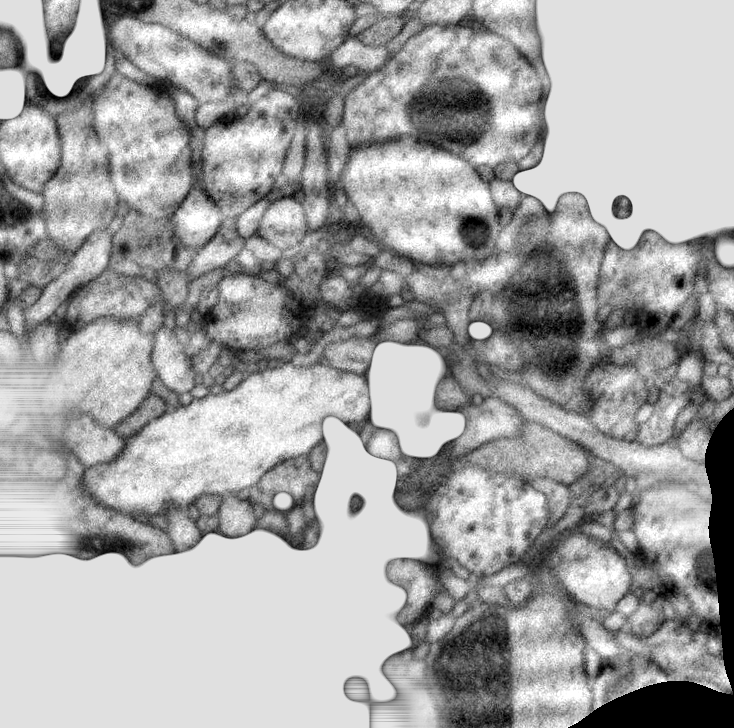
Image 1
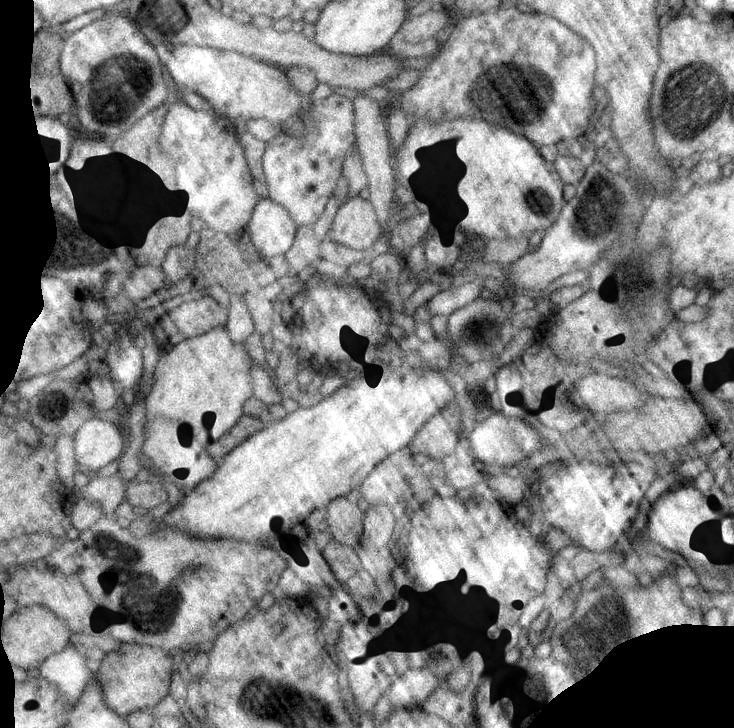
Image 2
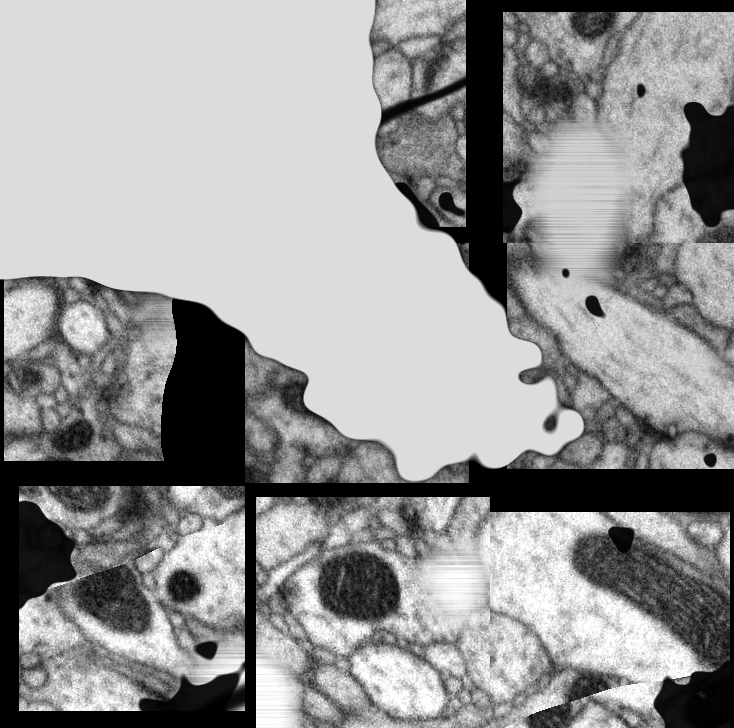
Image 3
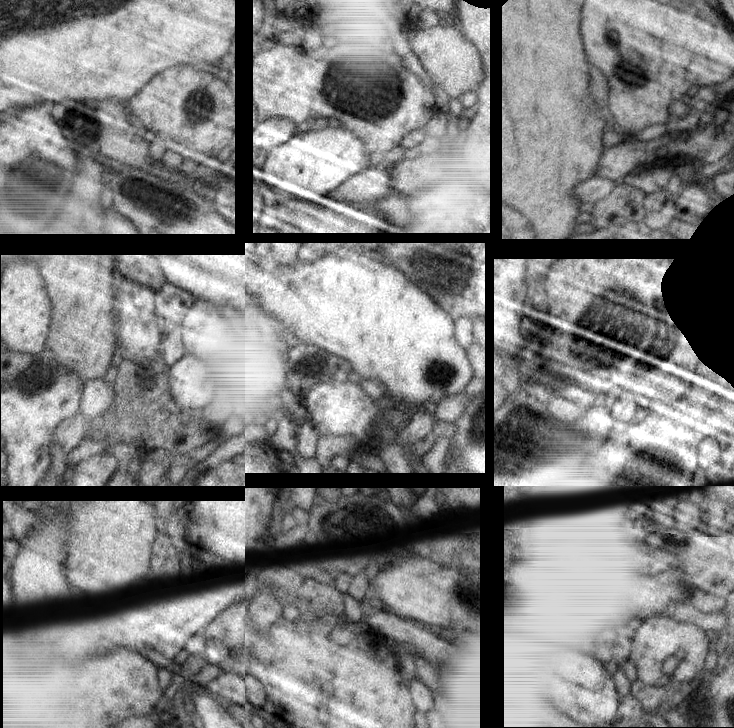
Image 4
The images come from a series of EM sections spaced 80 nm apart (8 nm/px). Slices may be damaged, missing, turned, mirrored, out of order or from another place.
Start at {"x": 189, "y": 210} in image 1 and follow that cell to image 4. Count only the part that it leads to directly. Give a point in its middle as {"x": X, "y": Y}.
{"x": 191, "y": 384}

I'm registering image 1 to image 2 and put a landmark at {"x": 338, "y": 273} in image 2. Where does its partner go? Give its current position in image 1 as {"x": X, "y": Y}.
{"x": 262, "y": 268}

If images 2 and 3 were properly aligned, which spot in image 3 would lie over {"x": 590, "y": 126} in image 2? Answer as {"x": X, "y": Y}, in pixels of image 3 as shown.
{"x": 171, "y": 499}

